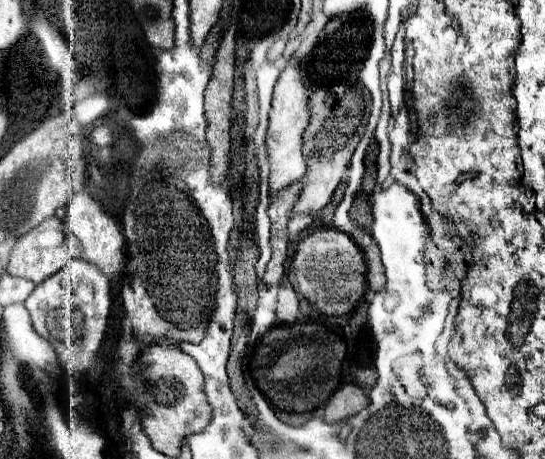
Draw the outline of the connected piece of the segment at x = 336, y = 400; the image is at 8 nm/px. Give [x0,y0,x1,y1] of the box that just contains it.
[323,384,369,422]

